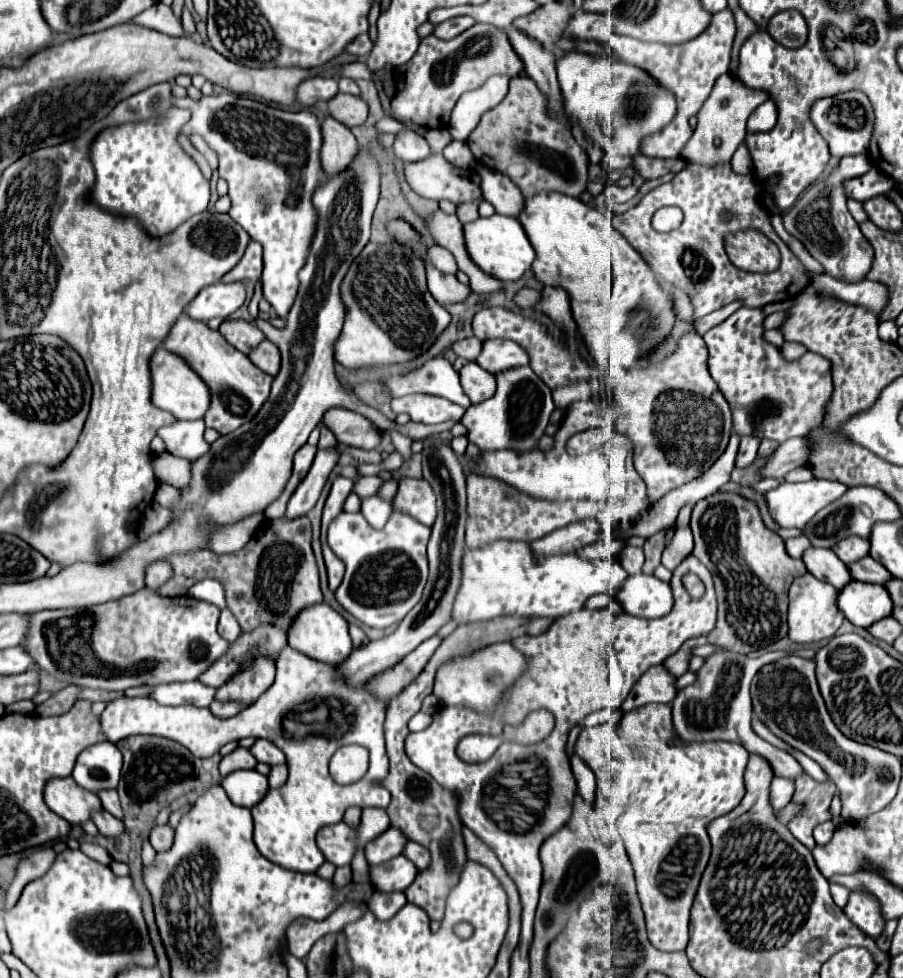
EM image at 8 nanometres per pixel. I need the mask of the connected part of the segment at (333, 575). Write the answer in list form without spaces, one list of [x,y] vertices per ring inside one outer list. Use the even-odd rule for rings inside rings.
[[[326,526],[322,532],[322,552],[324,552],[324,560],[326,560],[326,568],[328,568],[328,582],[330,582],[330,590],[334,592],[344,576],[344,564],[340,558],[336,558],[336,554],[328,548],[326,544]]]

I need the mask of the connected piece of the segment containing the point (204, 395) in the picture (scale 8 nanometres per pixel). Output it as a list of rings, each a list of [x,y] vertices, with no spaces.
[[[160,348],[152,356],[152,402],[170,414],[176,414],[178,420],[200,420],[210,406],[210,390],[184,358]]]

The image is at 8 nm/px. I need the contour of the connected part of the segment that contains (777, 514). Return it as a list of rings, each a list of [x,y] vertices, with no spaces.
[[[832,480],[810,482],[782,482],[778,488],[766,492],[772,518],[782,528],[804,528],[818,510],[826,508],[846,492],[846,486]]]

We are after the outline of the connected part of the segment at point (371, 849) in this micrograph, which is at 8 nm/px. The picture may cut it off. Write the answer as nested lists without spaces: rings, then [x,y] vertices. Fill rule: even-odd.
[[[390,828],[384,834],[380,834],[376,840],[366,844],[366,848],[364,848],[366,860],[372,866],[374,864],[384,864],[384,862],[400,856],[404,852],[406,844],[408,844],[408,838],[400,830]]]

